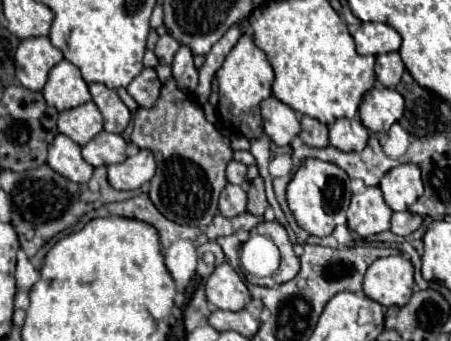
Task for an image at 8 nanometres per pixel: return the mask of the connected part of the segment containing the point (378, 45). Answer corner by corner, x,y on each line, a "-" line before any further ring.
363,22
359,30
353,34
357,52
359,54
387,54
395,52
401,46
401,36
397,30
393,30
387,24
373,24
373,22

